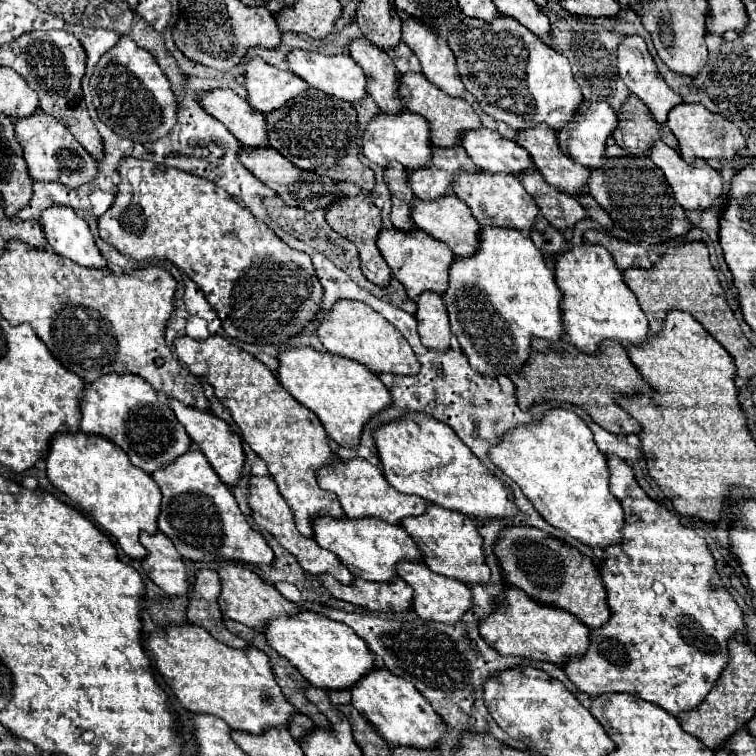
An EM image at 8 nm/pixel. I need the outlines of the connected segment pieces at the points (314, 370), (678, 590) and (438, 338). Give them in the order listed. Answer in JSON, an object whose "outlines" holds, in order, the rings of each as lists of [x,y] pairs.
{"outlines":[[[[309,347],[289,349],[279,355],[277,377],[281,385],[307,409],[311,409],[323,423],[327,435],[341,447],[357,449],[361,443],[361,433],[375,413],[391,407],[391,393],[381,383],[381,379],[371,373],[365,365],[335,357],[331,353],[321,353]]],[[[607,455],[607,459],[611,469],[611,493],[625,509],[623,543],[609,547],[601,565],[611,619],[603,627],[591,631],[589,651],[581,657],[571,657],[563,671],[573,685],[589,697],[629,693],[661,705],[667,713],[679,717],[705,701],[723,667],[727,667],[729,639],[745,629],[743,611],[717,573],[715,559],[705,539],[701,539],[691,527],[681,525],[677,515],[661,503],[647,497],[635,481],[633,469],[625,461],[615,455]]],[[[423,293],[417,301],[417,331],[421,337],[421,343],[427,349],[435,349],[435,351],[445,351],[451,339],[451,331],[449,331],[449,317],[447,317],[447,309],[443,305],[441,295],[437,293]]]]}

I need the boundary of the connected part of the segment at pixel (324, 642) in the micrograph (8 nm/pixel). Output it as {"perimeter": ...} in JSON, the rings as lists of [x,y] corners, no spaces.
{"perimeter":[[[301,611],[295,617],[277,617],[265,629],[265,637],[269,645],[291,661],[293,667],[315,687],[325,691],[353,689],[363,677],[375,671],[373,653],[367,649],[367,641],[363,641],[351,627],[343,623],[335,623],[323,615],[313,611]]]}

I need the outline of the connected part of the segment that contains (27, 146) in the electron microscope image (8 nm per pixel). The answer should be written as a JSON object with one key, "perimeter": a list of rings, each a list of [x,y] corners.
{"perimeter":[[[37,111],[27,119],[17,119],[15,135],[23,147],[23,157],[33,181],[59,181],[67,189],[79,189],[95,181],[99,167],[97,161],[83,149],[83,145],[69,133],[65,125],[55,121],[55,117]]]}

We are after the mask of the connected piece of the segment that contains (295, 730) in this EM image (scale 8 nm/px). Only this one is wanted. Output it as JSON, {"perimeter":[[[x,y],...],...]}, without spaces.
{"perimeter":[[[297,713],[295,717],[293,717],[293,721],[289,723],[289,731],[291,731],[291,735],[297,739],[297,741],[301,741],[307,733],[311,733],[315,729],[315,723],[311,723],[311,719],[309,717],[305,717],[305,715],[301,715],[301,713]]]}

